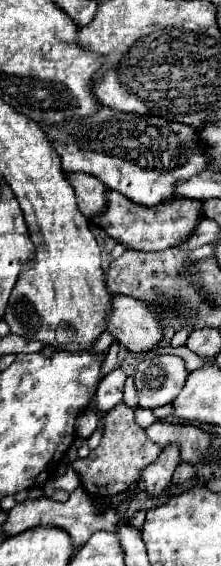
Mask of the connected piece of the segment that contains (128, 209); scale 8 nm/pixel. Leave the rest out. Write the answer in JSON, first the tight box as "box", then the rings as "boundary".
{"box":[93,190,203,252],"boundary":[[[111,190],[107,194],[107,206],[101,214],[93,216],[93,224],[101,226],[115,242],[121,242],[125,248],[143,250],[143,252],[159,252],[171,246],[177,246],[189,238],[189,234],[197,228],[197,210],[201,212],[203,202],[189,202],[185,198],[171,198],[157,206],[137,206],[129,202],[123,194]]]}

